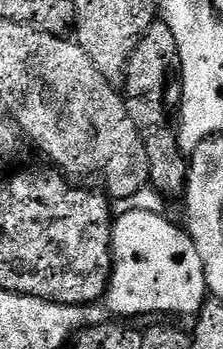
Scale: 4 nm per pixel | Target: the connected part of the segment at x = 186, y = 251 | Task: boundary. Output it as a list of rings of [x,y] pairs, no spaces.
[[[146,187],[119,203],[121,209],[129,210],[122,217],[120,214],[113,223],[113,274],[109,280],[109,290],[103,298],[114,318],[136,319],[153,313],[182,313],[192,318],[205,306],[207,290],[203,279],[203,263],[199,263],[195,243],[191,243],[184,228],[180,224],[172,225],[167,218],[157,214],[164,211],[165,201],[166,198],[156,189]]]

